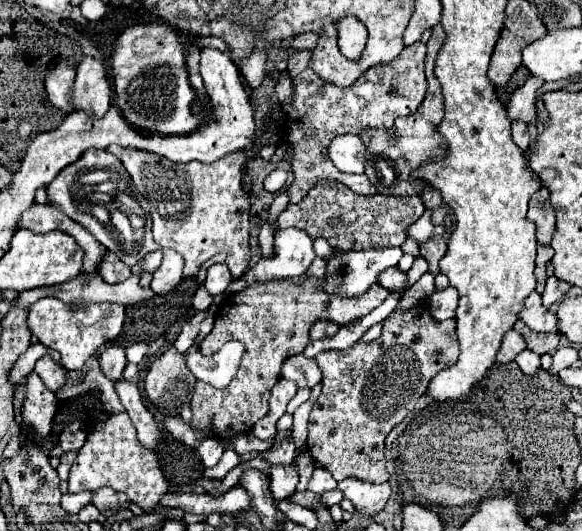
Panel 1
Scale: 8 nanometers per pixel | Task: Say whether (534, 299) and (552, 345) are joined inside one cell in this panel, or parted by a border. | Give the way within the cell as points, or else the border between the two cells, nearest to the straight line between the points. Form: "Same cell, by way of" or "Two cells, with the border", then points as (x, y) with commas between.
Two cells, with the border (518, 320), (524, 321), (524, 323), (526, 323), (526, 325), (530, 329), (533, 329), (534, 331), (540, 333), (560, 332)

